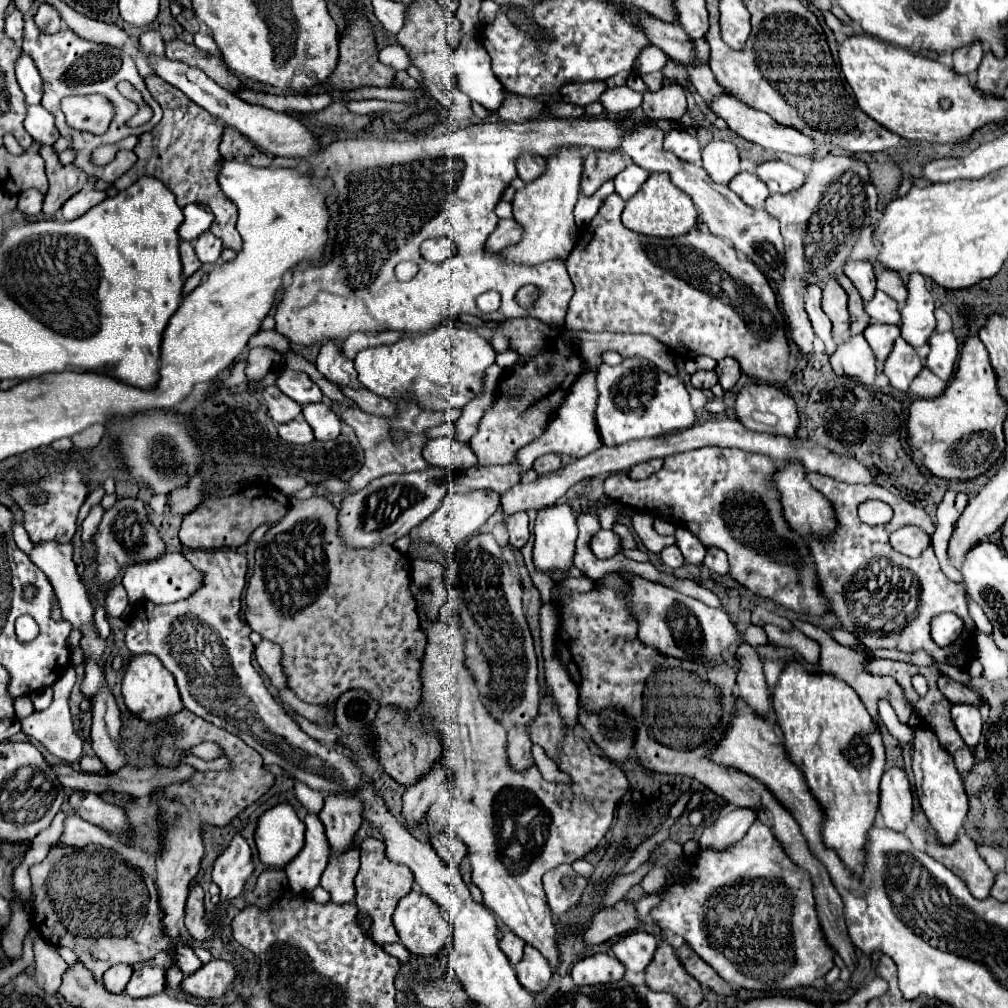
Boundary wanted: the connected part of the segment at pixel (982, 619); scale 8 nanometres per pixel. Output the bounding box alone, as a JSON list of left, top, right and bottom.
[967,594,991,634]

